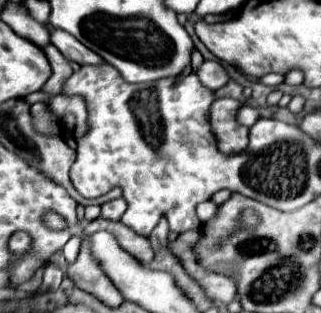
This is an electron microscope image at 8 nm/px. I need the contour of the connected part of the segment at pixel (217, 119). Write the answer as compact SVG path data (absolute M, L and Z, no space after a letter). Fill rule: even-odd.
M217 99L211 105L211 131L217 137L217 149L221 153L241 153L247 147L249 129L235 121L235 113L241 107L241 101L235 99Z

